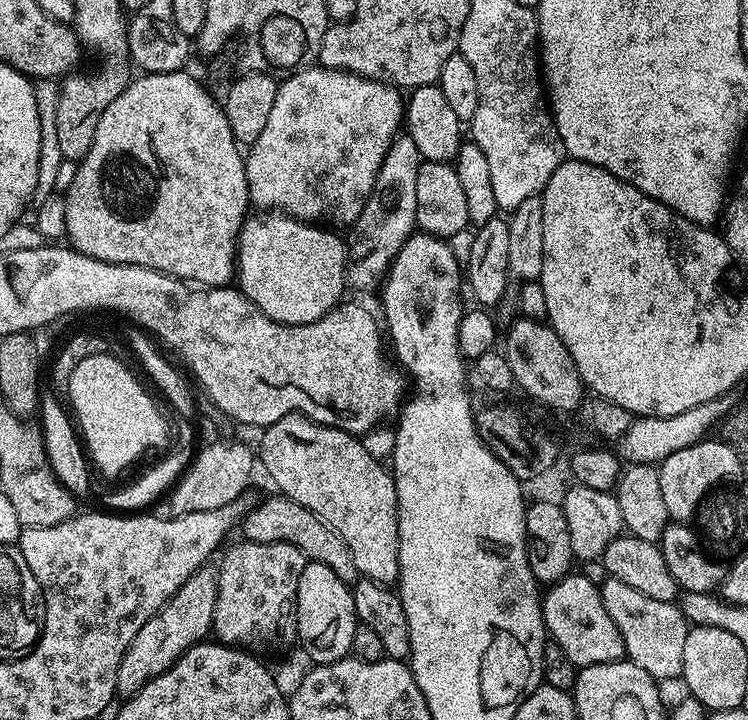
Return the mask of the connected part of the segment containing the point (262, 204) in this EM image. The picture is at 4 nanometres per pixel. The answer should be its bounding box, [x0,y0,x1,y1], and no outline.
[244,66,405,226]

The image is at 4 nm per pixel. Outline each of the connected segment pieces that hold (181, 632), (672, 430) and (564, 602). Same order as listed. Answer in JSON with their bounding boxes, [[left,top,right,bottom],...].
[[116,566,218,698],[618,398,732,464],[542,574,625,669]]

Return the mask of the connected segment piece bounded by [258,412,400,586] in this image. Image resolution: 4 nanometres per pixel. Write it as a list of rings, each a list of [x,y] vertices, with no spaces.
[[[291,412],[289,416],[278,418],[278,422],[267,425],[260,436],[260,452],[258,448],[258,464],[264,467],[266,475],[272,479],[272,484],[277,493],[286,499],[298,502],[298,506],[306,506],[318,519],[326,521],[336,533],[346,542],[350,550],[350,558],[354,558],[354,566],[357,573],[365,580],[373,580],[385,586],[392,586],[399,581],[400,571],[398,570],[398,502],[396,501],[396,483],[392,481],[392,473],[387,467],[384,468],[372,457],[372,452],[363,444],[363,439],[357,438],[353,433],[343,432],[340,428],[328,428],[324,424],[314,422],[308,416],[302,416],[298,412]]]

